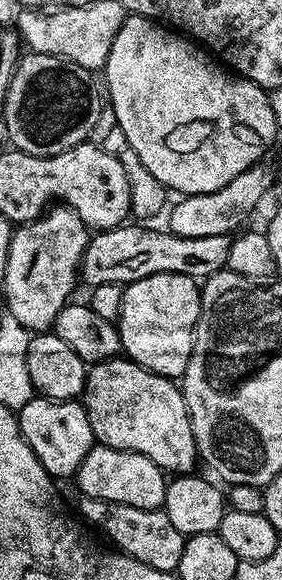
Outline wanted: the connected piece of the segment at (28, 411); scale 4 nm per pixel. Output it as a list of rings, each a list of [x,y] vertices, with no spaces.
[[[33,395],[30,403],[19,409],[18,420],[20,434],[26,439],[30,451],[38,455],[38,463],[46,467],[49,477],[75,478],[78,467],[82,467],[82,459],[86,459],[94,444],[90,419],[83,404],[79,400],[52,401],[48,397]]]

